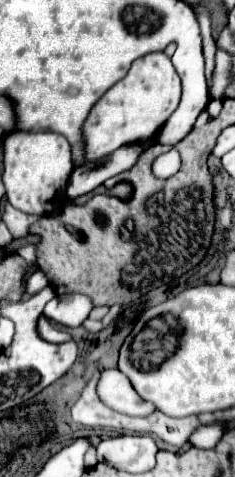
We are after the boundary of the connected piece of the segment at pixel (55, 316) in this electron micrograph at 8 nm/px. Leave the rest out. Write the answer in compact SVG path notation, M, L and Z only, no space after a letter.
M84 294L54 296L44 308L44 316L48 320L54 320L54 322L62 324L62 326L76 328L88 318L92 306L94 306L92 300Z

